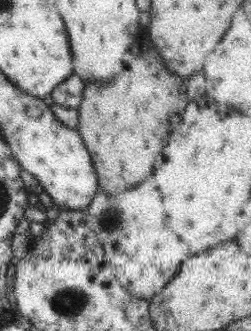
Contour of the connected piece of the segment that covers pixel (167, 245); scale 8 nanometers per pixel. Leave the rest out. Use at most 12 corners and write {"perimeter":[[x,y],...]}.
{"perimeter":[[151,179],[85,212],[115,277],[150,300],[189,257]]}

